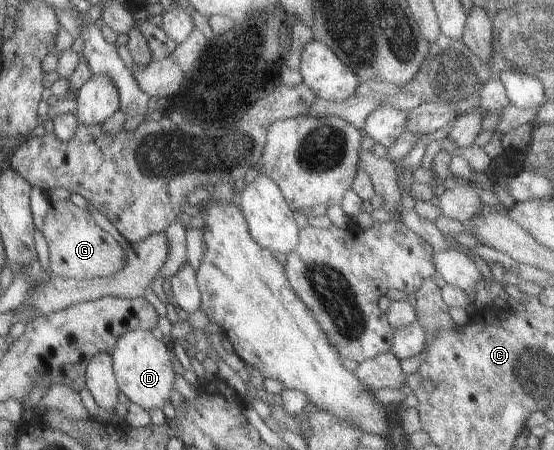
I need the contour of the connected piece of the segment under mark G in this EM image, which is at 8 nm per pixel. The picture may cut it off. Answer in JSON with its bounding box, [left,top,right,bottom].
[40,198,125,280]

